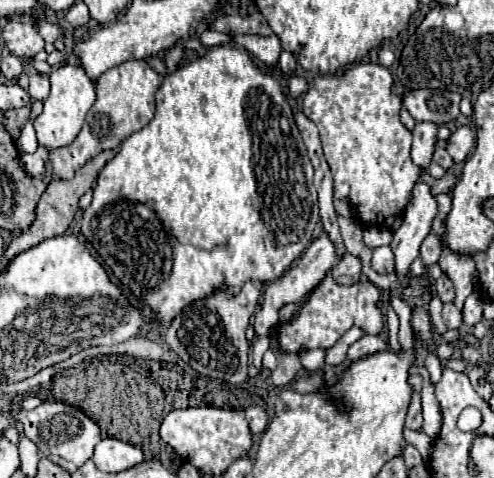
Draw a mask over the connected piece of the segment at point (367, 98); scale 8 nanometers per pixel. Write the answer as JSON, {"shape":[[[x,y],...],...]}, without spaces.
{"shape":[[[357,63],[341,73],[317,75],[311,85],[309,93],[303,97],[303,113],[319,127],[323,153],[329,163],[333,176],[334,199],[349,199],[353,217],[361,223],[361,227],[383,227],[389,217],[401,217],[405,207],[411,203],[411,191],[415,183],[423,181],[429,183],[433,195],[451,193],[457,177],[453,173],[445,173],[439,179],[433,179],[427,171],[421,171],[411,159],[411,131],[399,121],[401,99],[391,93],[393,77],[389,69],[379,63]]]}

